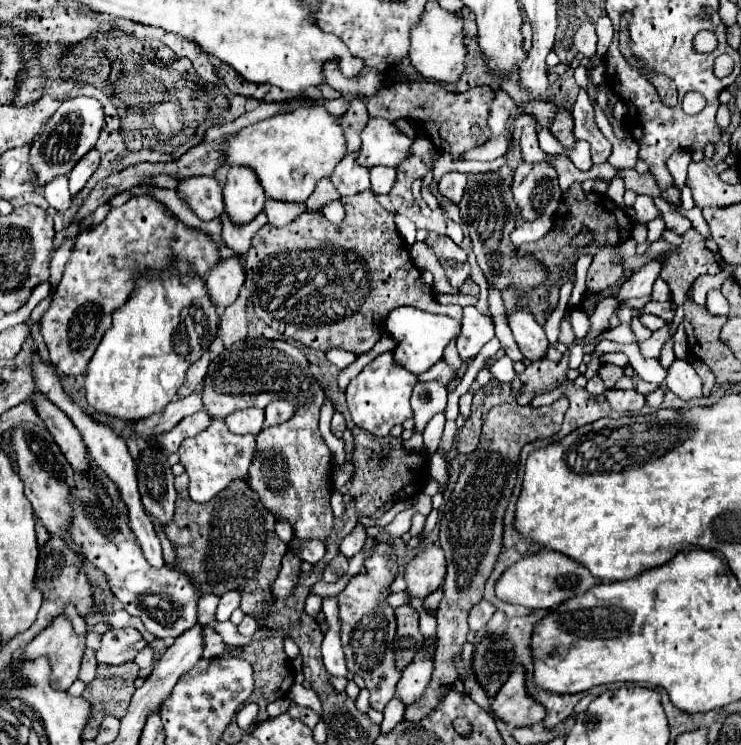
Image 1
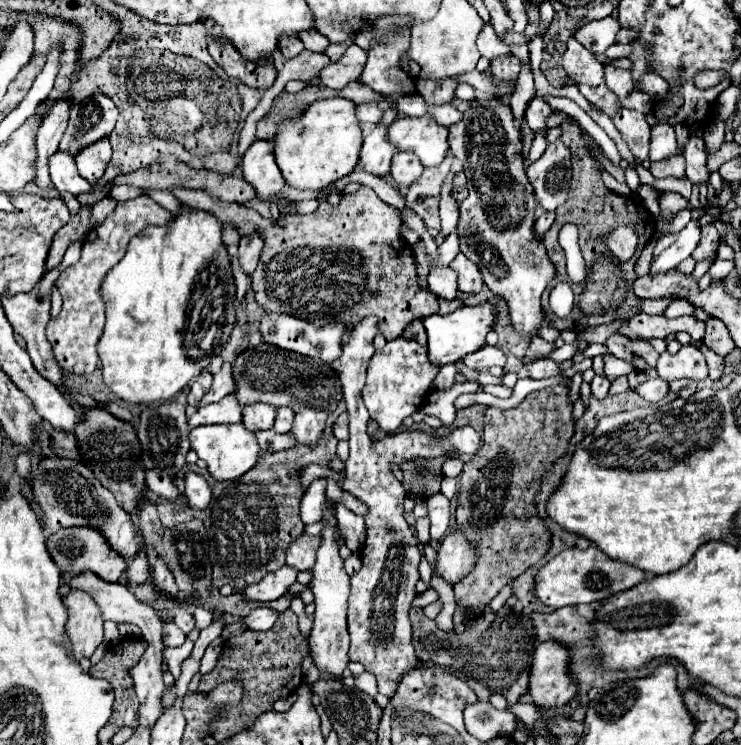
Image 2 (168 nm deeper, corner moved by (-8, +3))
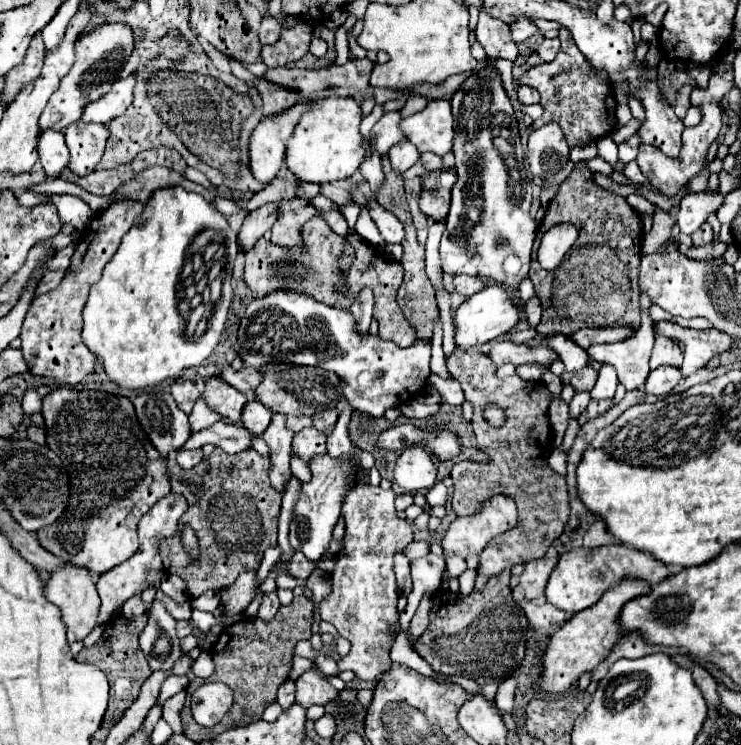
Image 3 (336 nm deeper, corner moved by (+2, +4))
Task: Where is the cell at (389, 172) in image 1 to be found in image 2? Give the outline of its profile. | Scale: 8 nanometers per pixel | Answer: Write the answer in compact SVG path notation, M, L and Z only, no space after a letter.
M396 152L392 158L390 174L396 180L396 184L406 190L408 184L412 184L422 172L422 164L412 156L412 152Z

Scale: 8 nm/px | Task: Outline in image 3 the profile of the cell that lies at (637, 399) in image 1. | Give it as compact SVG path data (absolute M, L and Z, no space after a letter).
M664 365L664 367L654 369L648 375L644 389L652 395L668 395L680 381L682 381L682 371L678 367Z

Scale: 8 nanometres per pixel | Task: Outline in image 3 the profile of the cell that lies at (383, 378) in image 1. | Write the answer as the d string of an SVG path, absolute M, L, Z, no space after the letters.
M292 289L272 291L248 305L238 331L238 355L244 365L256 369L268 363L292 363L334 371L345 382L344 395L350 405L372 417L382 417L388 407L418 395L430 375L428 341L416 341L400 349L378 335L362 335L356 331L350 311L320 303Z

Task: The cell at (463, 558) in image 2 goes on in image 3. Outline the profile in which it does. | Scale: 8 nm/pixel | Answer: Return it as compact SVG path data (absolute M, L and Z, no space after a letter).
M494 495L492 499L488 499L482 509L470 517L458 517L450 529L446 531L444 539L442 539L442 547L444 547L444 555L460 555L460 557L468 557L468 555L480 555L482 549L488 545L488 541L492 541L494 537L502 535L504 531L516 527L518 521L518 513L516 513L516 503L514 499L510 499L508 495Z

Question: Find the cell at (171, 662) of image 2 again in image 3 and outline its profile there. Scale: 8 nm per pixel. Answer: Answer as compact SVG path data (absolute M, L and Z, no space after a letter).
M170 675L170 677L164 681L162 689L160 689L158 705L164 705L164 701L166 701L166 699L170 699L172 695L180 693L182 689L186 689L186 685L188 685L188 679L186 679L186 675Z

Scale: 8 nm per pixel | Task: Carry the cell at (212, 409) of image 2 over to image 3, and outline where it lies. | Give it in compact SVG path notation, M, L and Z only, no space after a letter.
M212 377L208 383L206 383L206 401L210 403L210 407L220 413L222 417L230 417L234 423L240 421L240 415L242 415L242 409L246 405L246 395L240 393L238 389L234 389L232 385L228 385L224 379L216 379Z

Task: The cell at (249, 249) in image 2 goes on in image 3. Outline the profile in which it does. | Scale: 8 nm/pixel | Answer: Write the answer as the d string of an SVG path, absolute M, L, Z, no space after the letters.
M274 201L274 203L266 203L266 205L258 207L256 211L252 211L246 217L246 221L238 233L238 243L244 251L248 251L248 247L254 245L276 223L278 211L280 211L280 203Z

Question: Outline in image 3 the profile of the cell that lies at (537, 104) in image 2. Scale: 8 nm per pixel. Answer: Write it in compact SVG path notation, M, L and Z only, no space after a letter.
M520 85L520 87L518 87L518 101L520 101L522 105L532 105L532 103L538 103L538 101L540 101L540 95L538 95L538 91L534 91L532 87Z

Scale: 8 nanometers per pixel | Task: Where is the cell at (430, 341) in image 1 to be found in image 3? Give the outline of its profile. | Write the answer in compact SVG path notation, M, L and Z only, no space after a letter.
M488 285L480 293L468 297L456 311L456 335L454 341L458 347L480 347L504 333L508 333L520 321L520 309L508 291L500 285Z

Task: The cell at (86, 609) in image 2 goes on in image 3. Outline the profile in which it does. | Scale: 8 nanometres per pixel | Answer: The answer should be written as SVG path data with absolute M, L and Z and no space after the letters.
M64 565L58 567L50 573L50 577L44 581L44 597L60 607L62 621L68 631L68 641L82 641L96 625L98 619L98 609L100 609L100 597L96 591L96 581L92 573L86 567L78 565Z

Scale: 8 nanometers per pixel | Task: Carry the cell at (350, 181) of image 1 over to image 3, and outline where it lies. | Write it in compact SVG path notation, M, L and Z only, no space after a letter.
M388 111L384 113L384 117L374 125L372 129L372 145L376 147L376 151L380 155L388 153L392 145L396 145L398 141L404 139L404 133L400 129L400 121L402 121L402 115L400 111Z

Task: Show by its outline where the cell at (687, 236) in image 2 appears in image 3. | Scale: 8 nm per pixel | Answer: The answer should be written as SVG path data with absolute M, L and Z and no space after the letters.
M720 189L716 191L702 191L696 195L686 195L680 203L680 231L692 235L704 221L708 221L710 213L716 213L724 203L724 195Z

